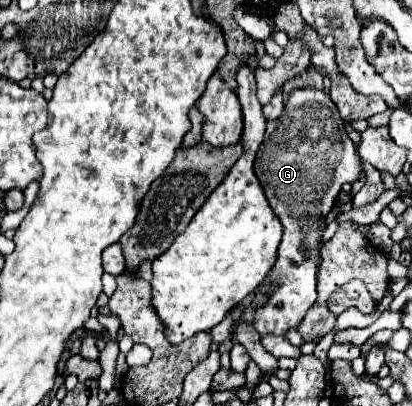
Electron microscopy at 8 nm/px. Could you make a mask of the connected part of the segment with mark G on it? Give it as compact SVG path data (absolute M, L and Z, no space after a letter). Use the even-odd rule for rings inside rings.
M294 89L284 103L282 117L268 119L266 123L264 141L256 153L254 171L272 211L284 227L278 259L266 277L268 285L262 291L268 299L254 311L254 327L260 335L282 335L290 327L298 327L318 297L316 271L320 263L326 215L336 205L342 185L352 185L364 177L364 167L358 159L356 145L352 145L346 133L346 123L330 95L318 89ZM272 281L276 283L274 291L270 287Z

